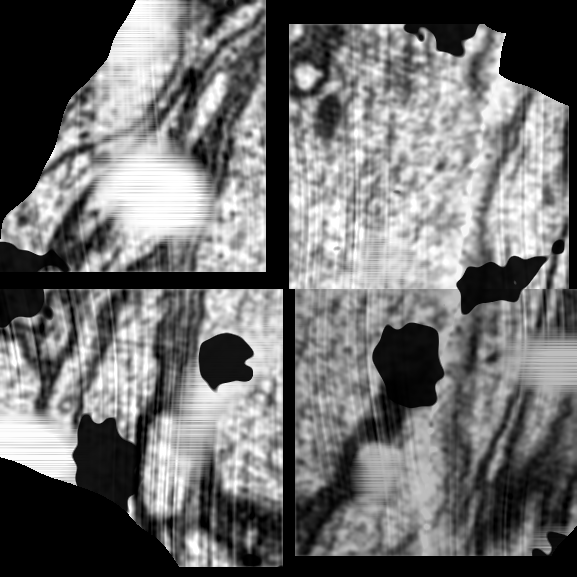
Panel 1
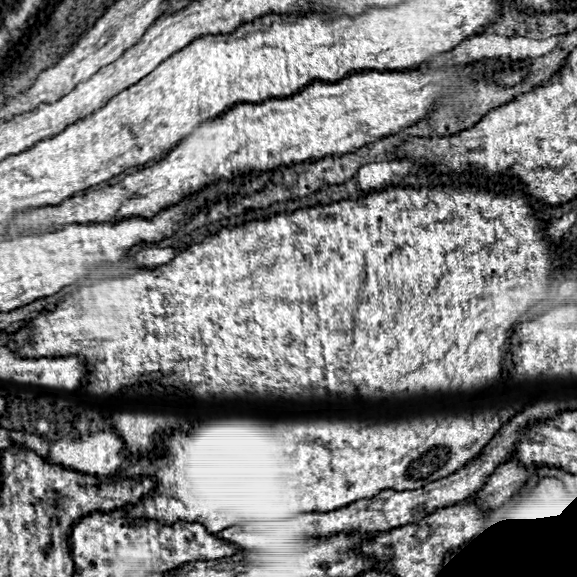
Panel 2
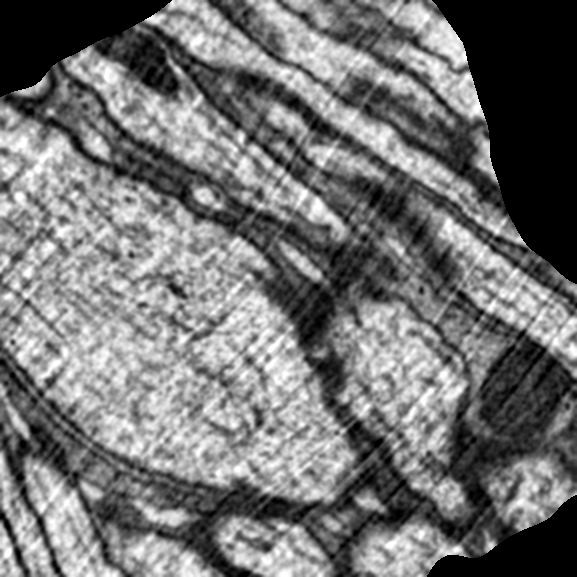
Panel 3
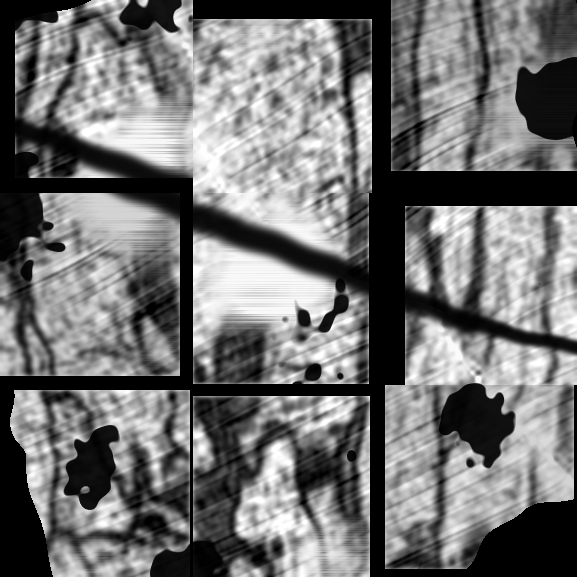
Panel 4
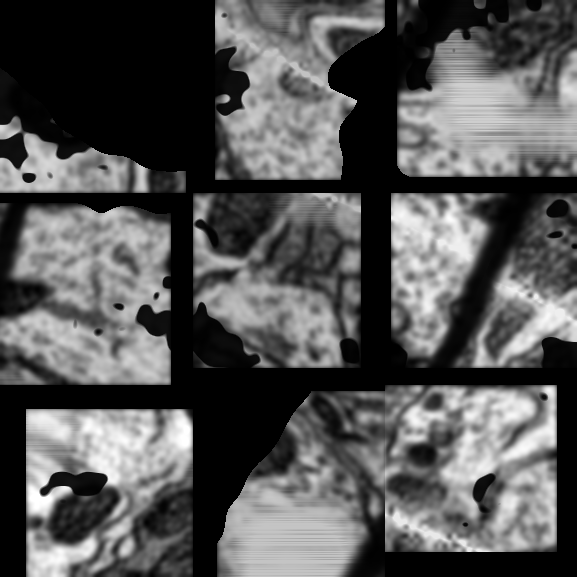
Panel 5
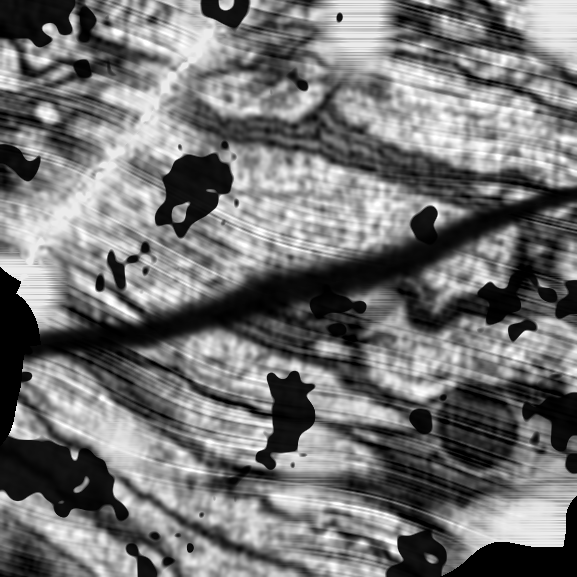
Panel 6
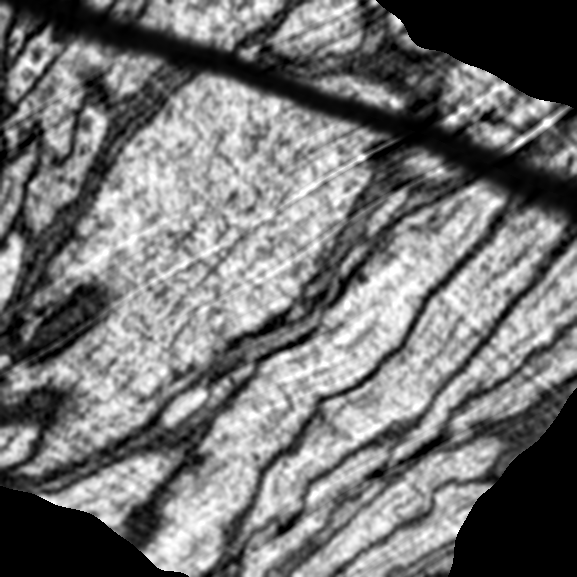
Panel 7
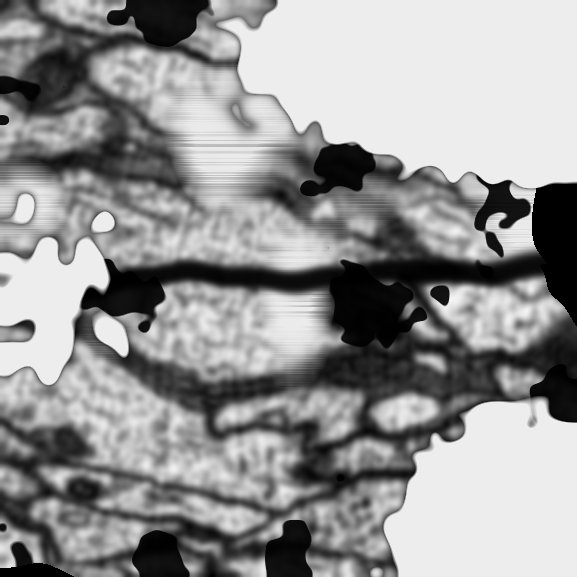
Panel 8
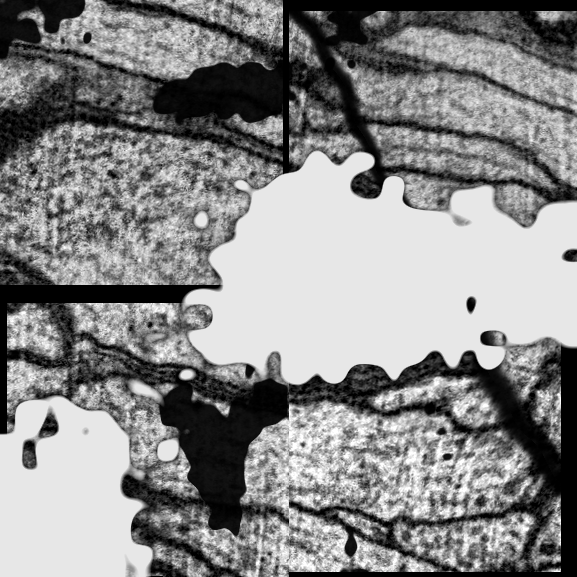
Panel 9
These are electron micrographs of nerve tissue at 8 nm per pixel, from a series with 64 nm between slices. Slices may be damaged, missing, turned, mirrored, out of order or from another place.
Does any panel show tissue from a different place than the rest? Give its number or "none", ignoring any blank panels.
5

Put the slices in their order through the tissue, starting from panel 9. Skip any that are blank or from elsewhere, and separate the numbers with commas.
9, 4, 2, 8, 7, 6, 1, 3

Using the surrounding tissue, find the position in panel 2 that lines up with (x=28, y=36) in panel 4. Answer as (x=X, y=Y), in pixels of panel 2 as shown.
(x=568, y=425)

